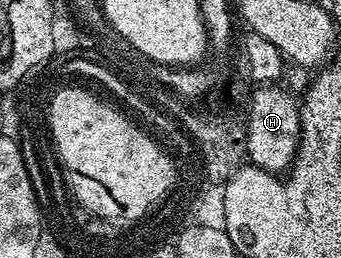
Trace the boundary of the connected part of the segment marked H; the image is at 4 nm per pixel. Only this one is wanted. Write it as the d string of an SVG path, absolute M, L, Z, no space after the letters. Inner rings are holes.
M264 84L251 91L252 100L250 99L247 103L246 111L247 157L250 159L251 165L261 166L262 169L273 172L284 172L296 159L296 150L300 146L300 108L297 99L294 100L291 97L294 98L287 89L276 84Z

